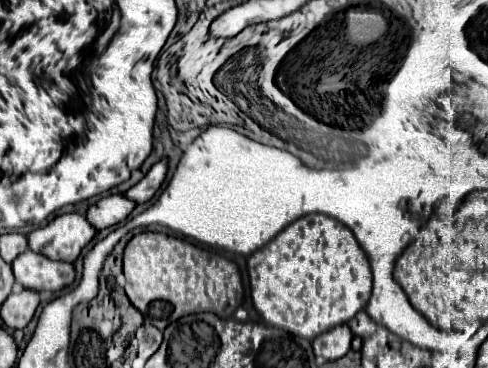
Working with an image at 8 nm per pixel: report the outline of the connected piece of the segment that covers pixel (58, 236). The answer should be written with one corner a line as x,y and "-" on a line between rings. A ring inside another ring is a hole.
66,213
52,219
44,227
30,231
26,235
26,241
34,253
44,253
44,257
54,261
72,263
94,235
96,231
84,219
84,215

